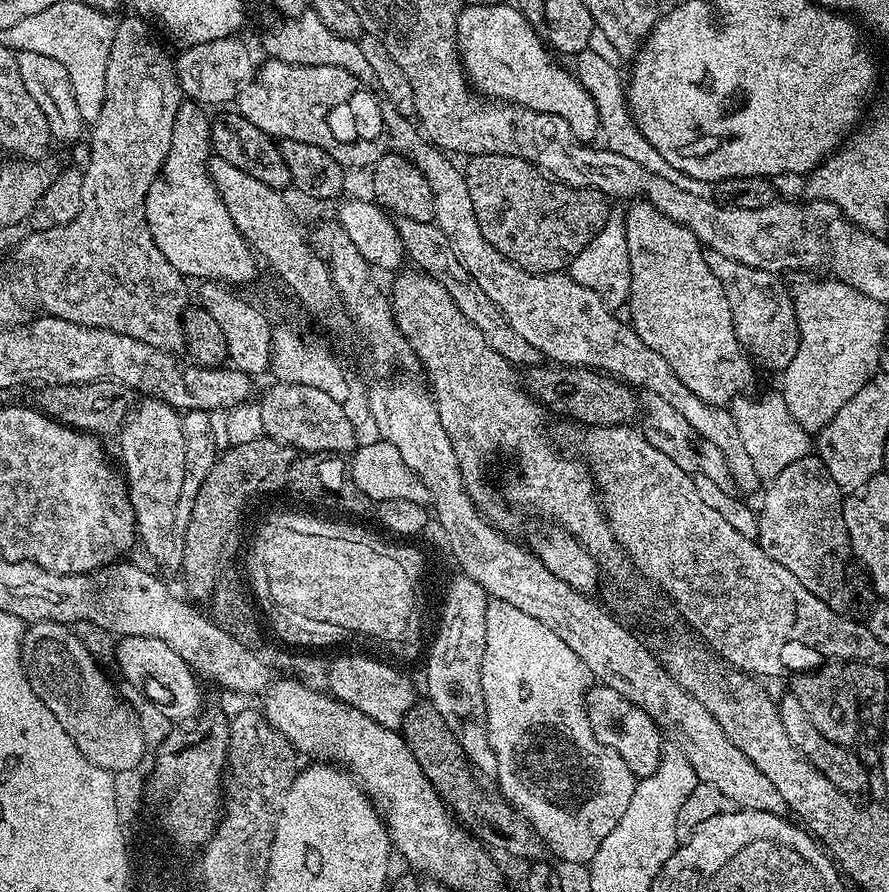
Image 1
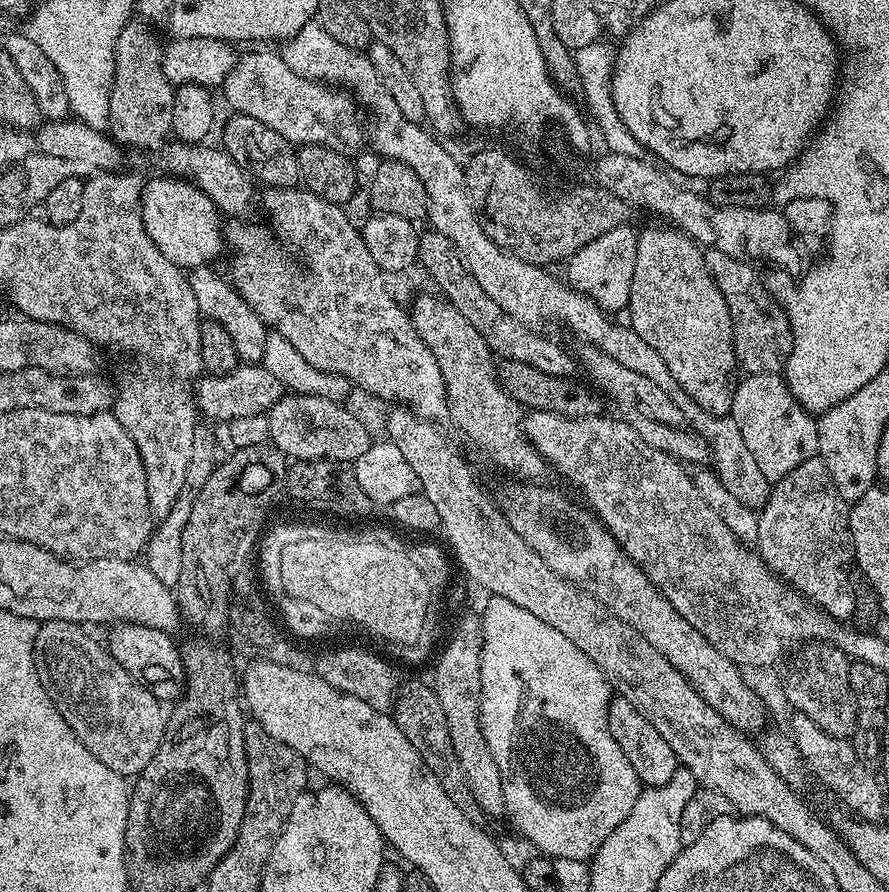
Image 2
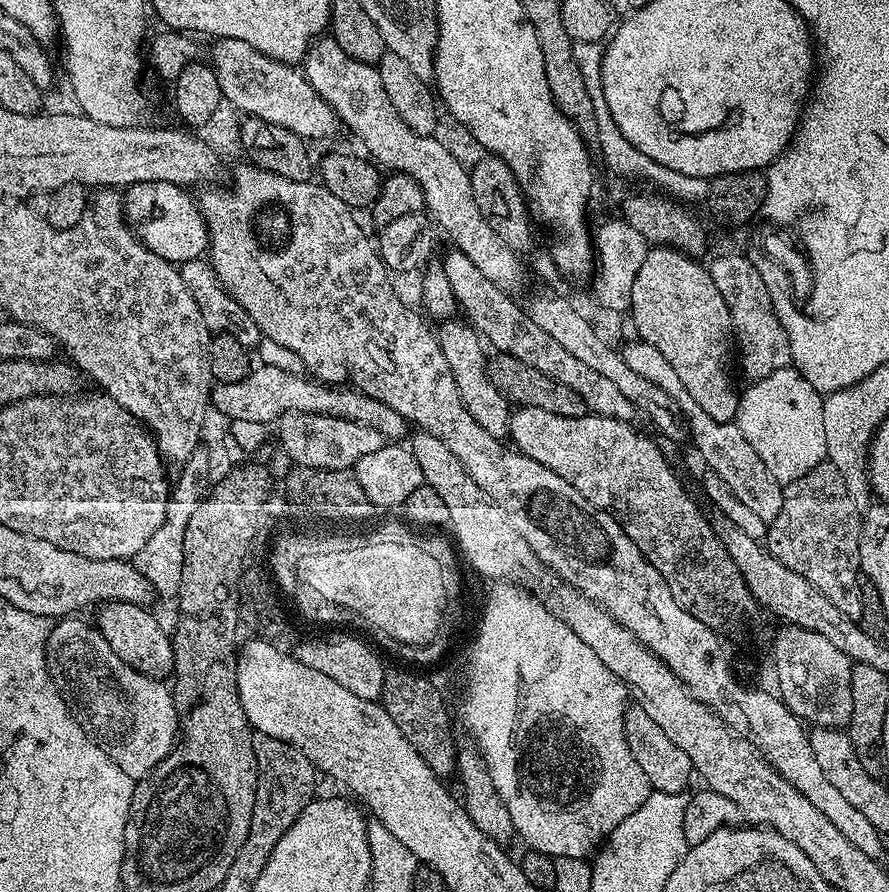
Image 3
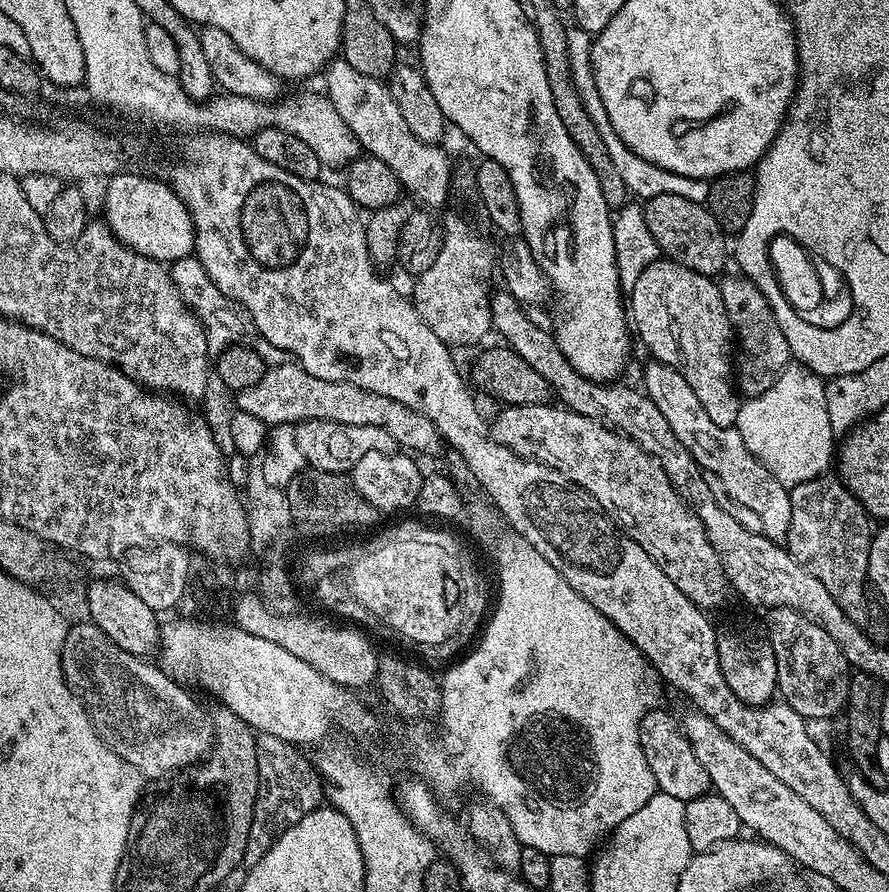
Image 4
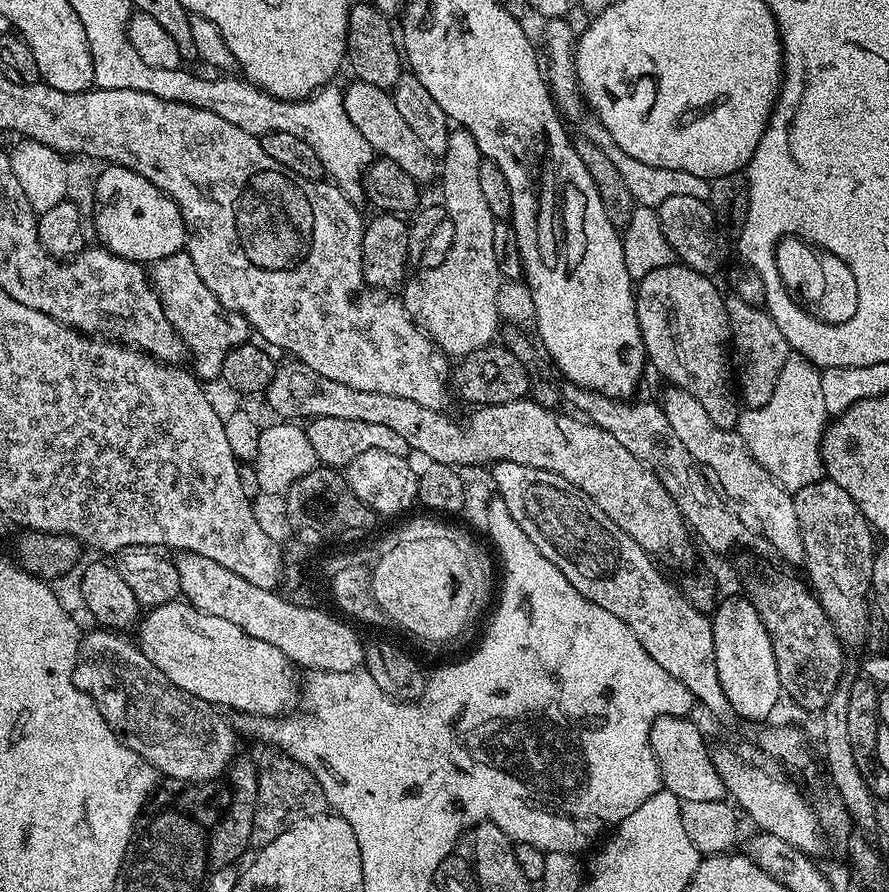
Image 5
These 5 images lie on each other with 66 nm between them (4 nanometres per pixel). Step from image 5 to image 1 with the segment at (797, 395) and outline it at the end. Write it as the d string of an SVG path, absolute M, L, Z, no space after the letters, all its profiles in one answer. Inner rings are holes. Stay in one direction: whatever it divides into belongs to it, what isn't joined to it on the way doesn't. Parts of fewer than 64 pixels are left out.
M779 391L768 392L757 400L748 395L737 396L730 405L730 411L734 426L738 426L738 435L754 462L754 470L758 470L761 481L767 482L773 476L782 474L790 462L798 462L798 458L809 455L810 433L798 424L794 414L790 414Z

